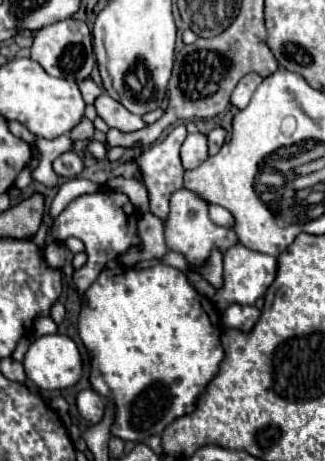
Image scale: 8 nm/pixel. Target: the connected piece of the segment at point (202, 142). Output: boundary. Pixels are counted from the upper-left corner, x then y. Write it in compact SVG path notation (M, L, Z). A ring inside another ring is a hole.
M203 133L187 135L181 145L181 163L185 169L199 167L209 155L207 155L207 137Z

